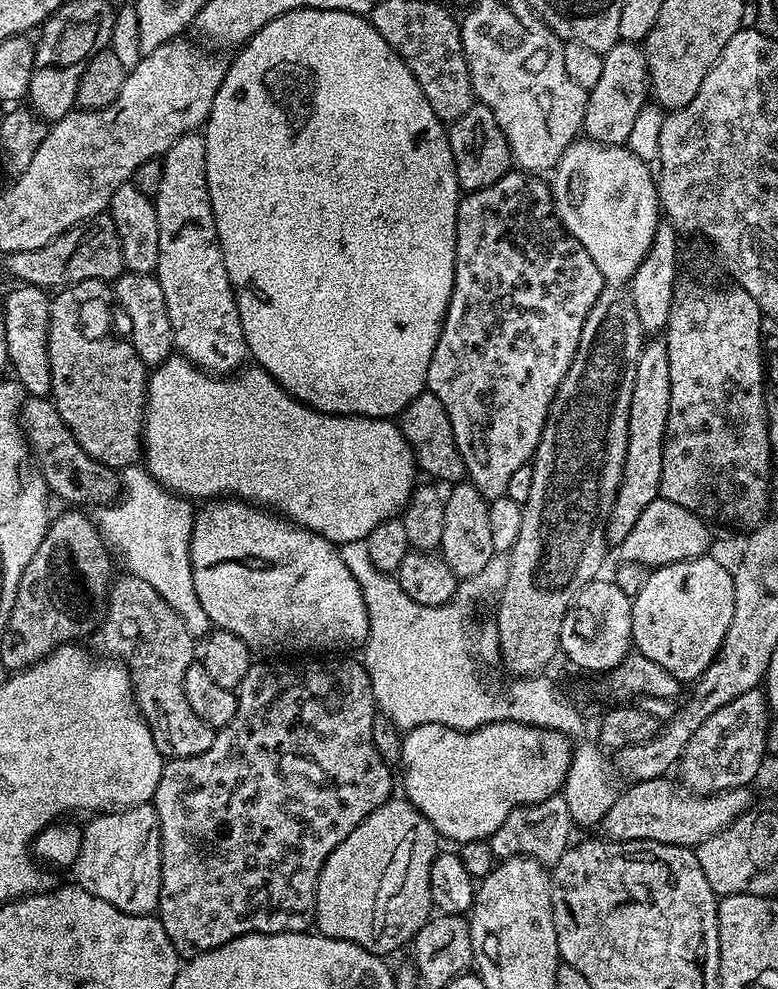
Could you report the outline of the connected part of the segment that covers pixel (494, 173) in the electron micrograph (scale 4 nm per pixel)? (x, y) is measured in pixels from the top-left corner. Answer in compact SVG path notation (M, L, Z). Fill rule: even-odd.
M473 103L462 118L451 121L448 128L450 150L454 154L454 166L458 174L461 193L477 192L502 178L513 167L512 151L508 139L498 126L494 114L485 104Z

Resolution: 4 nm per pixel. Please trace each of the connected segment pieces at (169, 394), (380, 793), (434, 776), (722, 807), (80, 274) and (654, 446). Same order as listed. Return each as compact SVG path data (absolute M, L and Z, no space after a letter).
M173 354L166 362L151 369L148 378L148 399L144 401L144 435L142 437L142 464L149 474L162 487L185 498L189 502L211 502L217 498L236 498L247 500L257 506L275 510L279 515L309 528L314 534L326 538L337 546L349 544L355 540L367 540L370 530L382 522L399 517L408 505L412 489L417 487L418 465L407 438L400 433L399 427L391 419L374 416L335 416L329 412L319 412L309 404L296 400L265 368L245 367L235 374L224 374L219 380L216 376L207 376L203 367L182 355Z
M312 658L309 664L260 664L253 662L250 670L246 674L246 678L242 678L238 689L236 701L238 702L238 710L234 714L234 718L230 718L230 722L225 728L216 732L214 742L210 742L210 750L206 750L197 756L190 758L178 758L177 760L169 759L162 770L162 778L158 778L158 790L151 798L151 805L158 814L158 822L160 823L160 848L161 848L161 888L160 901L156 907L158 919L162 922L162 930L166 930L166 938L170 938L170 942L174 946L176 953L181 958L191 958L197 952L209 952L212 948L221 948L226 942L230 942L239 936L245 936L251 932L261 932L262 934L278 934L279 932L307 932L313 927L316 918L316 887L318 886L318 874L322 874L322 866L326 862L326 858L330 858L330 854L338 846L338 842L342 842L342 838L346 838L346 834L350 834L350 830L354 830L354 826L358 826L358 822L362 822L374 810L378 810L378 806L382 806L386 801L393 799L392 792L392 772L393 769L387 764L374 744L374 734L372 727L378 720L378 709L376 699L372 693L372 683L368 677L363 663L356 664L352 658Z
M513 720L487 724L481 728L475 728L472 732L460 732L457 728L442 726L441 724L423 724L417 728L407 729L402 737L400 764L404 768L403 795L432 823L436 833L443 839L445 836L448 840L456 840L457 845L475 840L488 840L494 834L494 830L498 830L498 826L502 826L502 822L506 822L506 814L510 814L510 810L514 810L519 804L537 804L546 798L557 795L563 789L564 780L568 777L574 751L573 741L569 737L563 736L561 732L555 729L534 728Z
M659 776L629 783L617 795L614 806L606 810L598 825L599 831L604 831L601 833L609 840L649 840L695 849L696 845L706 842L706 838L733 824L754 803L754 796L748 793L747 787L697 796L670 781Z
M101 214L75 224L69 232L54 238L46 246L38 246L38 250L22 250L10 252L3 257L4 268L20 284L33 284L36 288L59 290L69 284L77 284L83 280L102 280L114 282L126 270L122 258L122 242L118 242L118 230L114 226L111 215Z
M652 338L645 343L634 370L634 394L630 398L630 422L626 442L624 477L608 519L608 543L619 546L634 522L638 522L642 510L660 496L662 478L662 450L666 438L666 422L670 418L670 366L668 365L668 341Z

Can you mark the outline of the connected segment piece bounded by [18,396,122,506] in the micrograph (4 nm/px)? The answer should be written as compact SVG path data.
M28 396L20 406L20 431L28 442L28 451L35 467L48 485L48 491L60 500L69 500L69 505L109 505L121 495L121 477L113 469L100 464L74 438L74 434L62 422L55 404L48 396Z

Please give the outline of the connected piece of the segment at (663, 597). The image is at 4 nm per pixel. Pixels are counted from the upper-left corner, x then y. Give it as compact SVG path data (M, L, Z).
M711 555L700 556L696 560L674 562L649 571L646 586L642 586L640 593L632 600L632 642L635 651L642 653L646 658L650 658L650 662L658 662L658 666L662 666L662 670L670 670L670 674L674 674L674 678L678 678L681 682L699 681L700 675L712 665L716 655L719 654L722 642L726 638L726 630L730 630L730 618L734 618L734 590L736 587L732 581L732 572L729 569L724 569L718 561L712 559Z

